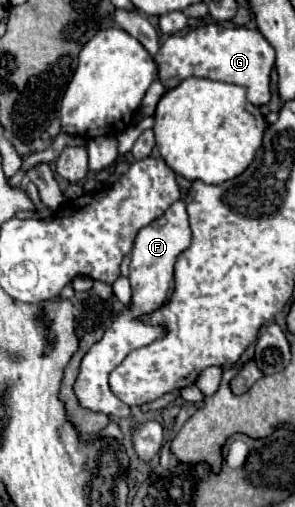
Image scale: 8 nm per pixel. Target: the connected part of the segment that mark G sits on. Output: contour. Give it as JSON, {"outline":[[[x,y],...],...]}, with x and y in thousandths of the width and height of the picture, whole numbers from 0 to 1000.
{"outline":[[[705,45],[637,65],[576,69],[529,105],[529,128],[563,179],[603,172],[637,152],[692,152],[827,172],[841,203],[868,211],[915,199],[915,140],[929,132],[929,105],[922,89],[888,73],[875,57]]]}

